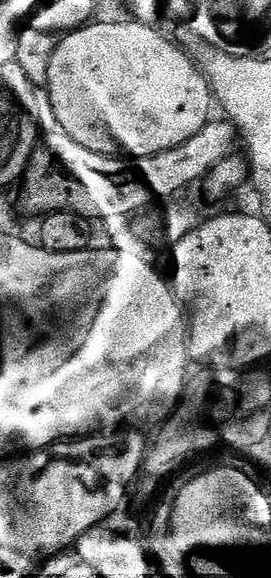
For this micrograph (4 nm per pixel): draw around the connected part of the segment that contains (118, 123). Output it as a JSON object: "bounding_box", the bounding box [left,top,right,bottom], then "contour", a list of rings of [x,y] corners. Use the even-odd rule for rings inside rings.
{"bounding_box":[45,18,212,157],"contour":[[[125,18],[119,24],[94,24],[87,23],[85,26],[67,32],[58,40],[58,48],[52,54],[52,66],[48,66],[48,78],[46,79],[45,91],[50,91],[50,108],[54,111],[54,116],[58,119],[57,127],[61,131],[67,132],[72,139],[80,142],[80,146],[88,146],[88,150],[96,150],[107,154],[113,153],[114,140],[123,148],[127,157],[131,156],[155,156],[164,150],[179,148],[188,138],[200,134],[206,124],[211,123],[210,104],[212,108],[212,89],[209,80],[206,79],[201,68],[193,59],[190,60],[169,40],[166,36],[161,36],[157,27],[140,24],[133,18]]]}

